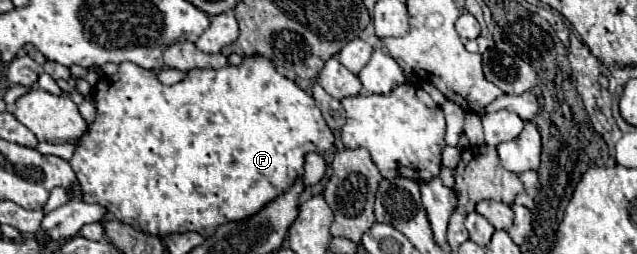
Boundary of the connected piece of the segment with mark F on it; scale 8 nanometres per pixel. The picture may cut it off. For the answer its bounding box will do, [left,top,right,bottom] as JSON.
[69,54,333,238]

